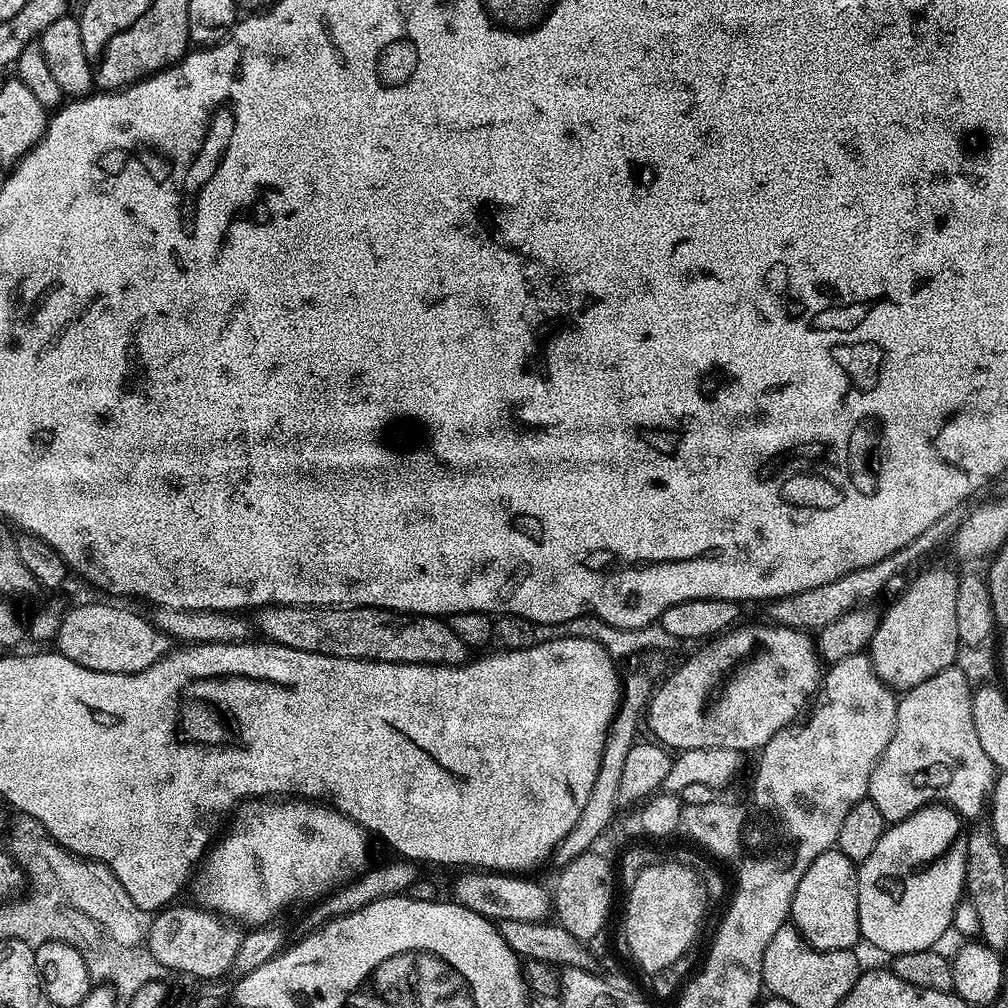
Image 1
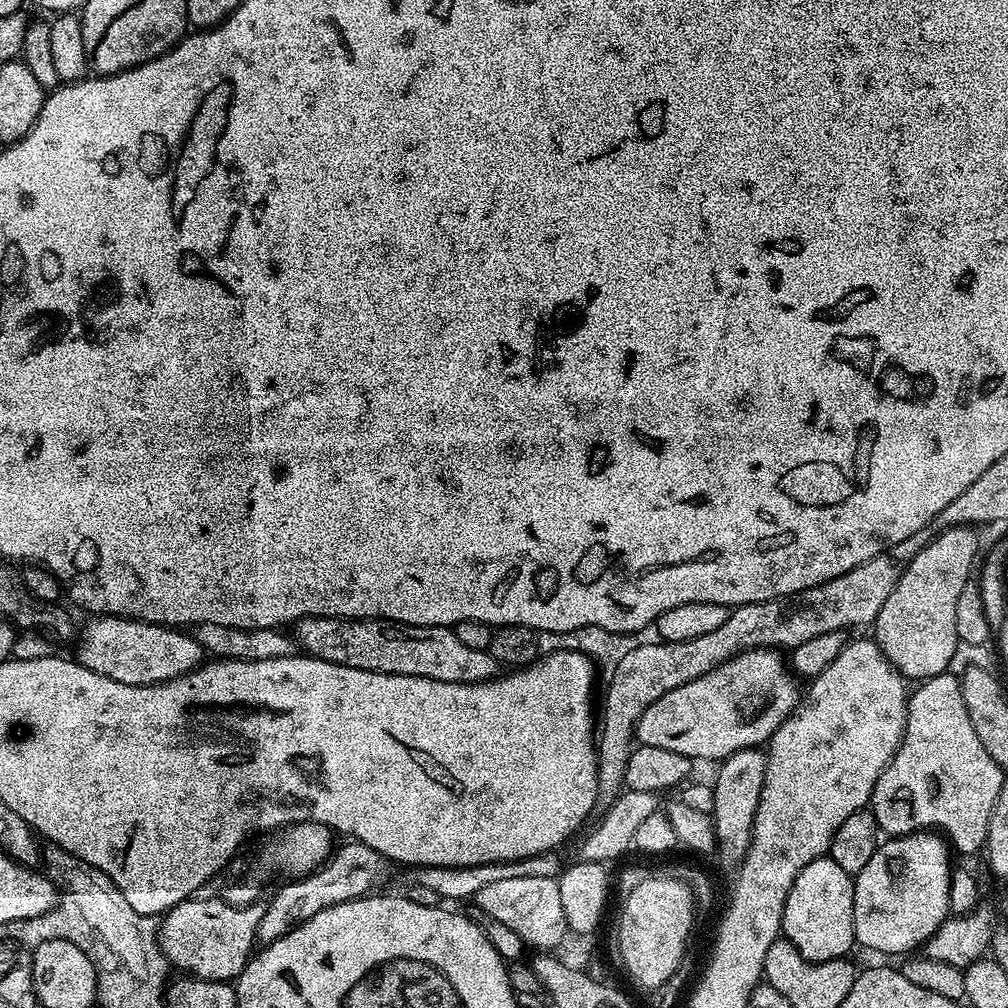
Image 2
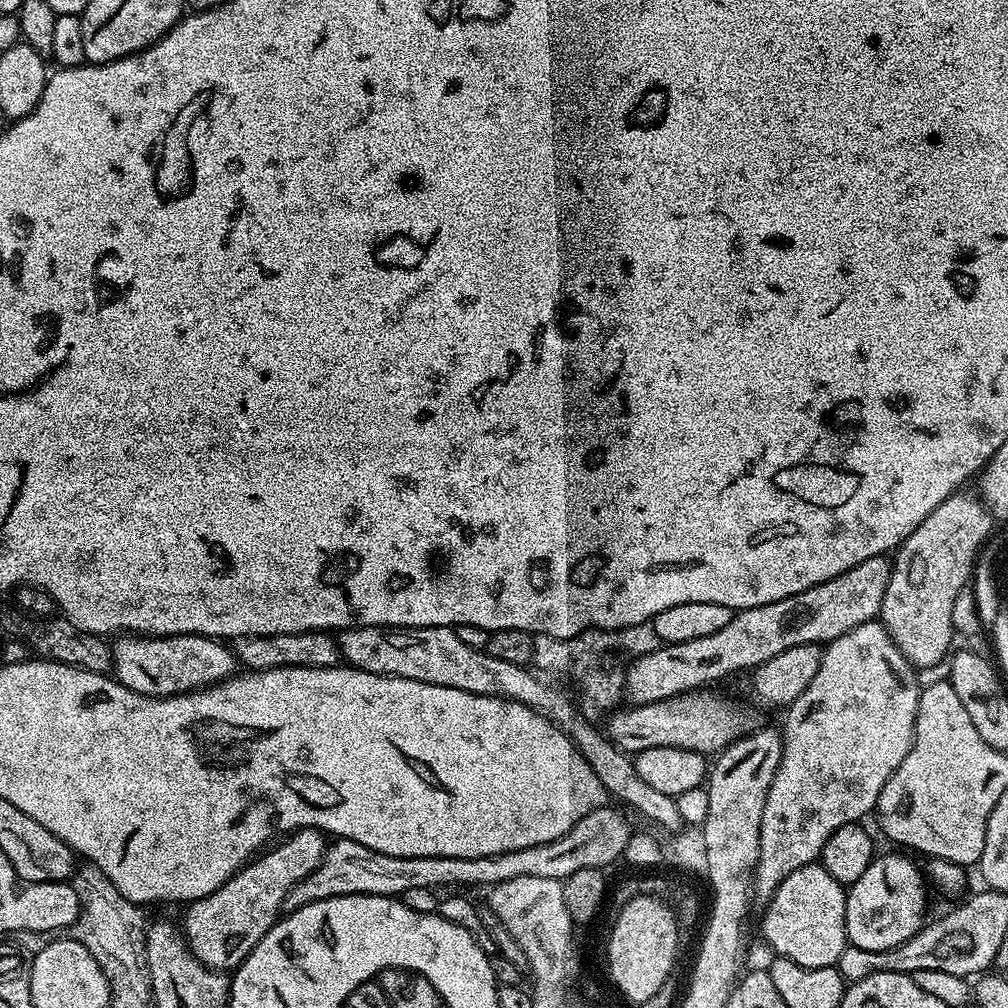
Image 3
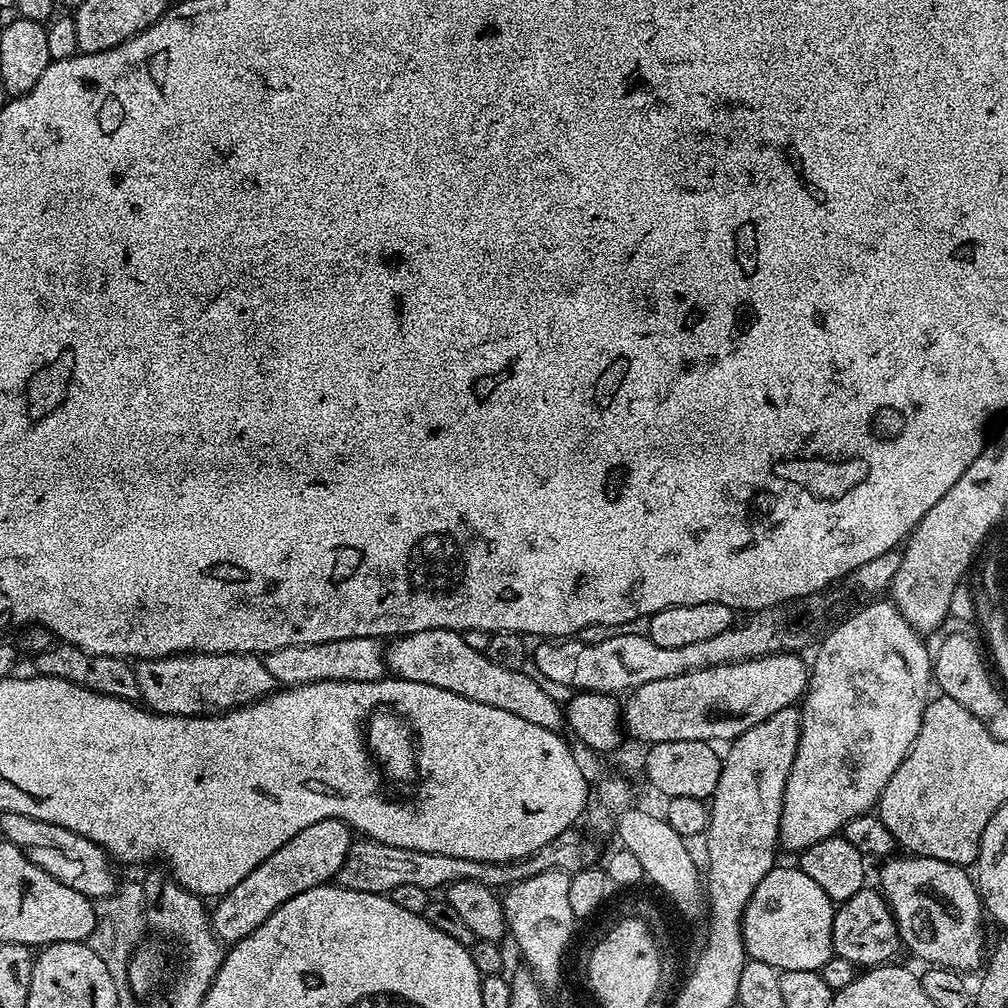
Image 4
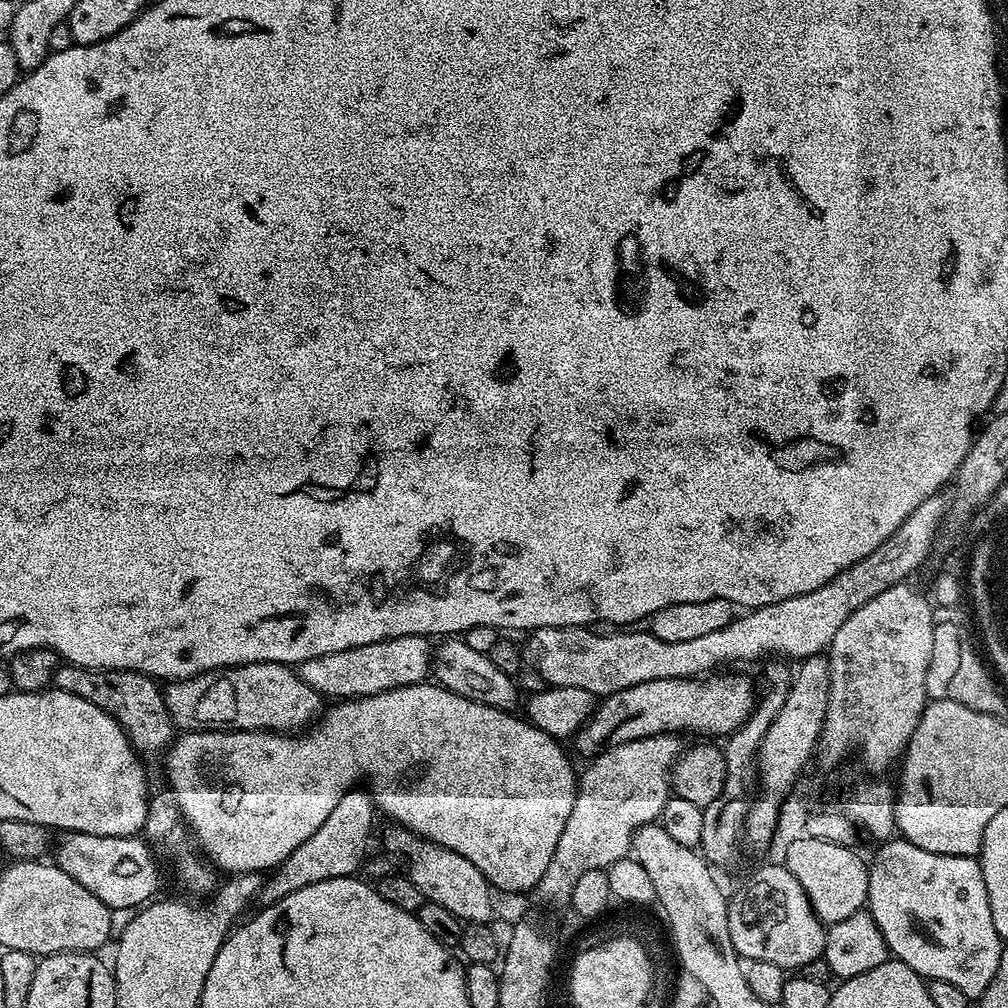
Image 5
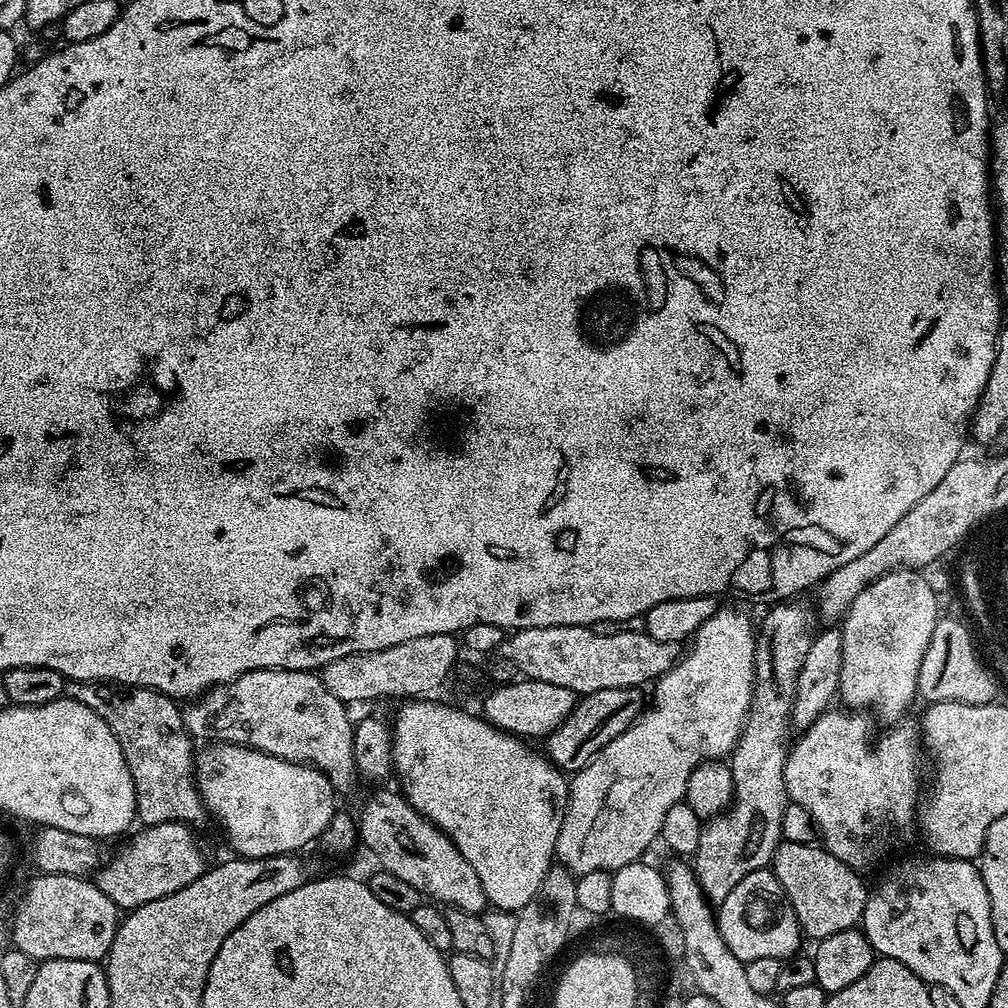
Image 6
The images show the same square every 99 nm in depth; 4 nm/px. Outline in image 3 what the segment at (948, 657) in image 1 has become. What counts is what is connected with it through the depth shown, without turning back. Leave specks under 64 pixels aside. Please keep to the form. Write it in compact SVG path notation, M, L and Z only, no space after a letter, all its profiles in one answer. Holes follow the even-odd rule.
M968 490L954 492L917 526L914 534L906 537L895 553L878 620L887 630L897 653L917 669L923 670L932 668L935 664L945 663L949 655L948 647L951 646L952 640L954 641L950 618L950 613L954 610L954 598L958 598L958 590L969 587L977 559L986 541L993 535L992 522L994 523L994 516L979 495L971 496Z

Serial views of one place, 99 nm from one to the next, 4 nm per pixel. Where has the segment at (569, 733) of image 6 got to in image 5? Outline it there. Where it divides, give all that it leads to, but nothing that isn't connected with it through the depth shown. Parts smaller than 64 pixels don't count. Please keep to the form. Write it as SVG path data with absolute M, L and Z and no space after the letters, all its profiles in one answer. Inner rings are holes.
M712 674L707 678L685 678L682 680L651 680L650 682L638 682L638 686L630 686L623 688L617 692L612 692L610 695L603 697L592 710L592 717L578 730L574 737L576 748L582 755L587 758L595 758L602 752L607 752L609 748L625 744L626 742L634 742L638 738L646 738L647 736L662 736L665 734L685 734L684 732L705 732L705 737L716 738L712 736L721 736L727 738L732 735L736 729L742 727L747 721L748 716L752 713L752 709L756 707L758 692L752 689L752 684L744 676L716 676L720 674Z

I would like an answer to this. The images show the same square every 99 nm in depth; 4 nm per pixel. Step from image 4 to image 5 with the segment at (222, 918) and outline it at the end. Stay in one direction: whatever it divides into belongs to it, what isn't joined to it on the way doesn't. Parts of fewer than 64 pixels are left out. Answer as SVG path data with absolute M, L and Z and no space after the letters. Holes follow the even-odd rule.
M359 791L347 792L330 810L330 818L284 859L265 879L258 897L261 905L267 906L286 898L286 894L294 894L294 890L302 890L302 886L310 886L314 882L326 882L330 878L356 876L365 863L368 852L368 839L372 836L372 812L374 805L367 795L359 796ZM365 855L365 856L364 856ZM361 863L361 864L360 864ZM273 875L273 876L272 876ZM272 876L272 877L271 877Z

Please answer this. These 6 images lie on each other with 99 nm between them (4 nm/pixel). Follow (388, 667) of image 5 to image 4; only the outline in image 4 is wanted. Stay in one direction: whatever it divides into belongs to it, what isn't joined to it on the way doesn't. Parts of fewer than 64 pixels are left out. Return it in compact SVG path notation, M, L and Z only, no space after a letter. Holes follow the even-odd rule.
M355 636L345 640L331 640L330 642L318 642L317 644L303 644L302 646L282 646L282 650L274 650L263 657L266 670L275 678L277 685L295 686L297 684L309 684L310 682L338 682L339 680L357 680L358 682L370 682L382 680L386 676L386 660L381 641L374 636Z

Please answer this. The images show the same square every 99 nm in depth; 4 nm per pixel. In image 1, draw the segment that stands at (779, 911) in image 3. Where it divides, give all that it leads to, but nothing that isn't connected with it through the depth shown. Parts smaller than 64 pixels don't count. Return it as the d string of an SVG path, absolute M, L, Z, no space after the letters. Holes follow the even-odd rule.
M833 846L830 850L818 854L818 858L814 858L814 862L810 862L806 874L802 874L802 882L798 882L798 890L794 890L790 920L796 931L812 947L825 952L826 950L842 950L843 948L855 949L856 943L861 943L862 937L858 926L857 871L857 865L853 860L846 858L846 854L842 854L839 848Z

